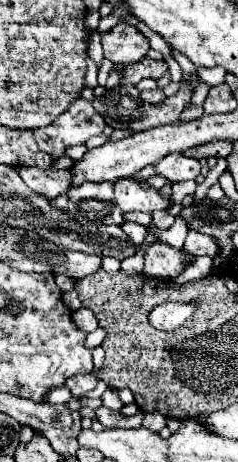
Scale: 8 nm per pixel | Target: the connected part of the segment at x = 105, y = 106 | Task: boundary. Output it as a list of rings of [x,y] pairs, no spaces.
[[[181,81],[179,93],[173,97],[167,97],[161,103],[147,103],[139,97],[139,93],[131,87],[131,85],[117,85],[109,91],[105,91],[101,97],[93,97],[93,107],[99,115],[103,115],[105,123],[111,125],[113,129],[133,129],[133,131],[145,131],[151,127],[159,127],[159,125],[169,125],[175,123],[175,119],[179,119],[179,113],[183,111],[183,107],[187,107],[187,103],[191,101],[195,93],[195,87],[189,85],[187,81]]]

